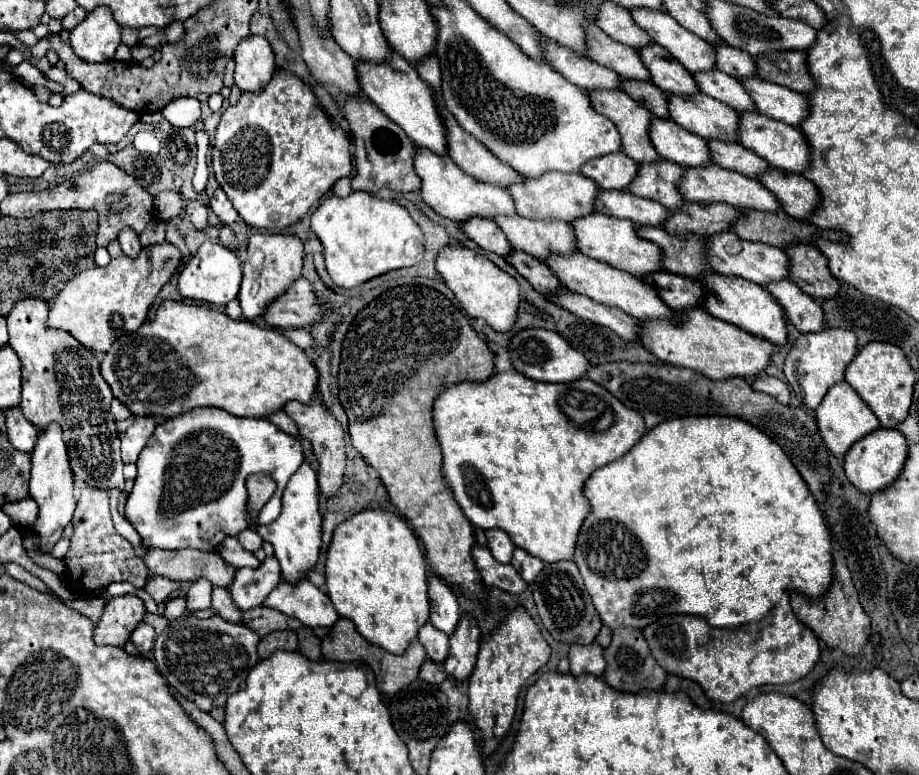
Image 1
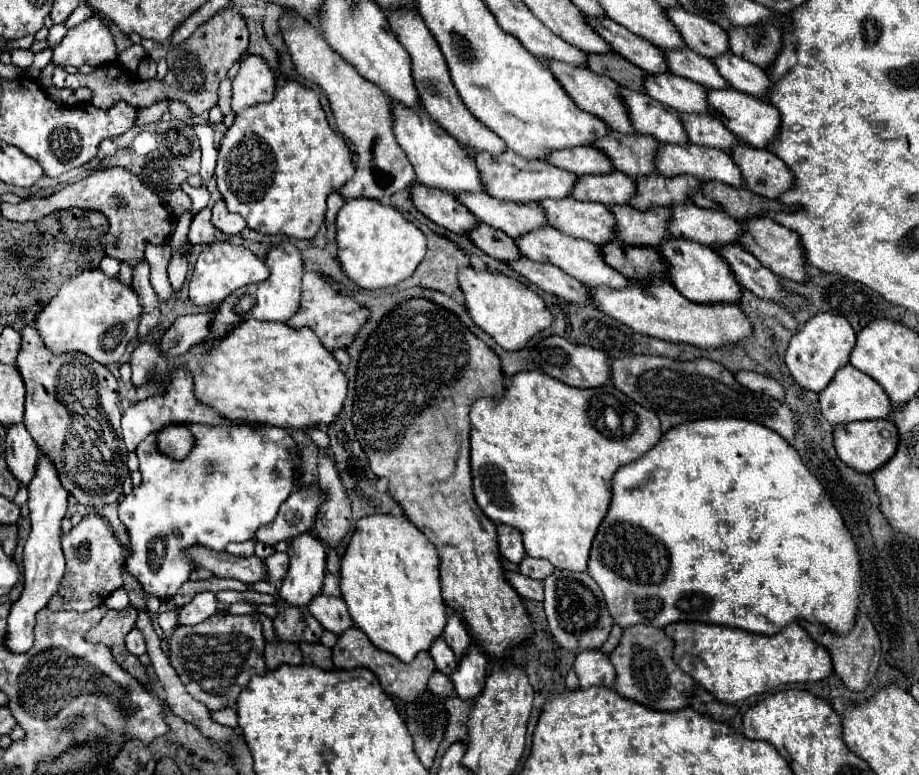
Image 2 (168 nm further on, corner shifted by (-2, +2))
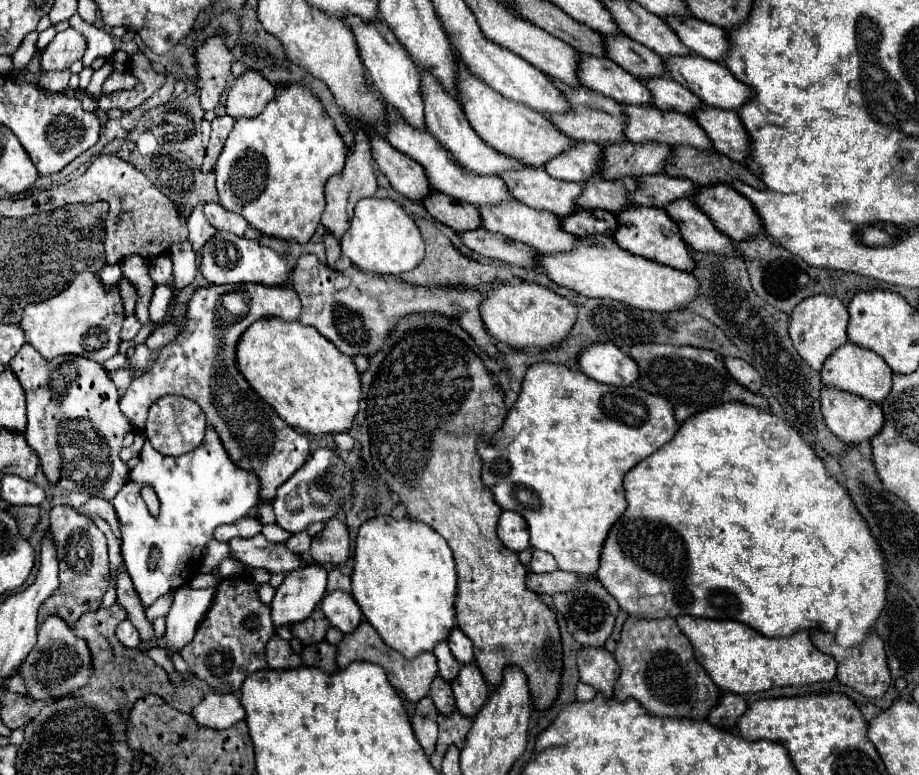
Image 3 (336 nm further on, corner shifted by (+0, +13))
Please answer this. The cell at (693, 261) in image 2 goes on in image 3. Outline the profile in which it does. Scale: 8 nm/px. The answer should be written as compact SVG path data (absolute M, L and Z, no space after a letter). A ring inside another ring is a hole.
M644 206L622 208L616 214L616 222L620 224L620 228L616 228L616 236L612 236L612 238L620 248L624 248L632 254L638 254L642 258L654 260L658 264L672 266L676 270L690 272L694 268L694 260L688 252L686 242L682 240L680 232L678 232L678 226L670 220L670 216L662 208L644 208Z

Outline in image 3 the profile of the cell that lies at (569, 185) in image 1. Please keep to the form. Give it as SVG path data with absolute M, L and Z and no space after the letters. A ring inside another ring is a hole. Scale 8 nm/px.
M420 72L420 88L424 88L424 106L426 106L426 126L428 130L438 138L438 142L460 162L464 164L468 170L476 172L476 174L484 174L484 176L496 176L504 170L518 170L524 164L520 164L518 160L512 160L504 154L498 154L494 148L486 146L484 140L480 140L480 136L472 130L472 126L468 124L460 104L456 100L452 100L452 96L448 96L448 92L444 92L444 88L440 88L440 82L436 80L436 76L428 76L428 72Z

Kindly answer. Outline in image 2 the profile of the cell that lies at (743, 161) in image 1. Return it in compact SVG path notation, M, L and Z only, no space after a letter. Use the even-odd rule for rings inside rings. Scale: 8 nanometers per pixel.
M682 115L682 123L690 143L694 145L714 147L730 153L740 143L740 139L730 133L714 115Z

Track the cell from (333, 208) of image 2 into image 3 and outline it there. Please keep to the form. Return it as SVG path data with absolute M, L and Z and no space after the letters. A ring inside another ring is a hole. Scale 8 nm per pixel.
M326 232L324 234L324 246L326 246L326 266L334 270L334 264L340 258L340 244L330 232Z

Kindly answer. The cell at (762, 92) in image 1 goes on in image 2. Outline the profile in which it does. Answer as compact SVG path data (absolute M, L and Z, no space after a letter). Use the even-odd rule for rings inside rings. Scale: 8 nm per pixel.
M734 53L720 55L718 59L714 59L714 65L736 91L752 95L756 99L766 99L766 95L772 89L772 81L766 71Z

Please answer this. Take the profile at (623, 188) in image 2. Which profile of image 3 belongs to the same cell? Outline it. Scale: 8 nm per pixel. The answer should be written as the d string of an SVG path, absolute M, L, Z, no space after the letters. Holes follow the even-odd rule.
M576 142L576 148L570 148L568 152L564 152L564 156L556 156L556 160L548 160L544 168L550 176L558 180L586 182L598 174L600 154L602 154L600 144Z

